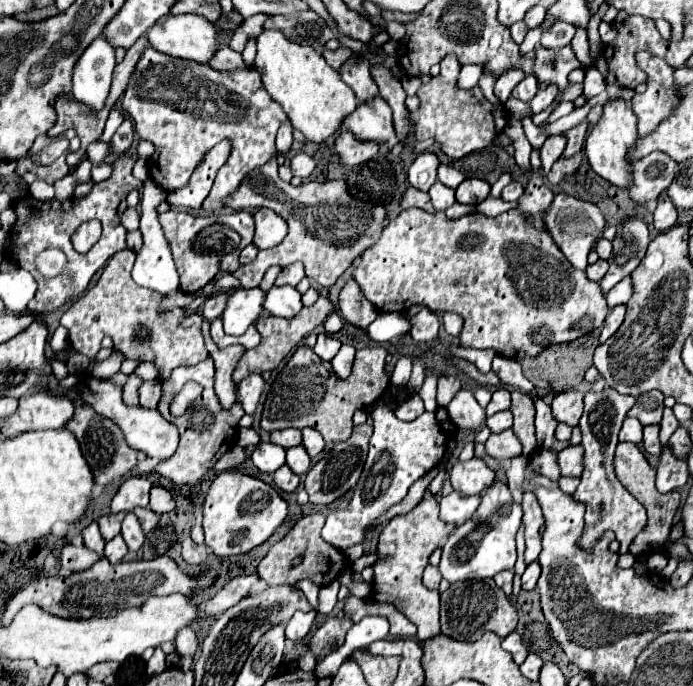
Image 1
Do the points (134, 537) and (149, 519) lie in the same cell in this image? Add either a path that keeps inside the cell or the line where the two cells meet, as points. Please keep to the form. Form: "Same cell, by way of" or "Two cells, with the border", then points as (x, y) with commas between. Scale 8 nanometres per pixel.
Two cells, with the border (134, 512), (136, 514), (136, 517), (138, 517), (138, 521), (140, 522), (142, 531), (145, 534)

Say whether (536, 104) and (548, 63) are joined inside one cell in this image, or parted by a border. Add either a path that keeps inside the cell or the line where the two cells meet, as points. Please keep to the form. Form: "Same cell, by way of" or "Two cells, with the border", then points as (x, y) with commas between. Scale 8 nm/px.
Two cells, with the border (539, 90), (545, 89), (550, 85), (557, 86), (557, 99), (553, 102), (553, 105), (551, 106), (552, 108)

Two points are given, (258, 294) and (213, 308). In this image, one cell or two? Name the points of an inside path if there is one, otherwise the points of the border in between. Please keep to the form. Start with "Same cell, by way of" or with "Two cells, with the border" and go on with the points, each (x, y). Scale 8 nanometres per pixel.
Two cells, with the border (221, 318), (223, 312), (226, 309), (228, 297), (238, 290)

